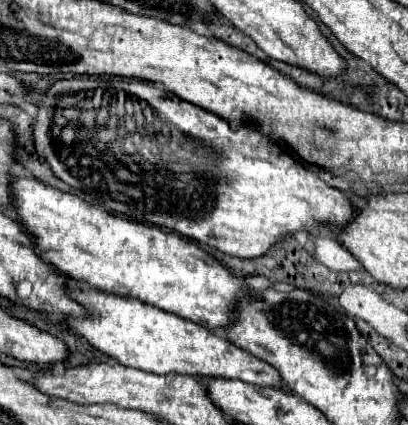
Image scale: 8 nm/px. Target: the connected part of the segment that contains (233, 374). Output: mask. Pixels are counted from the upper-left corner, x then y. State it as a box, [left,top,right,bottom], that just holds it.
[68,290,284,388]

